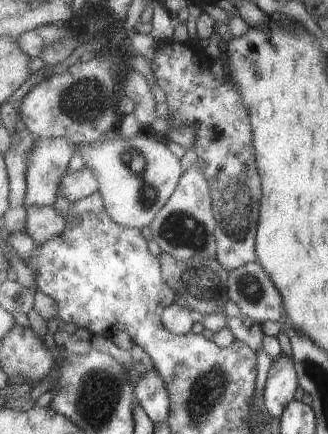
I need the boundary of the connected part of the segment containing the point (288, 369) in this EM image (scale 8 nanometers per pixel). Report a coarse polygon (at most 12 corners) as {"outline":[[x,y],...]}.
{"outline":[[280,354],[264,394],[273,417],[285,412],[299,386],[295,360]]}

